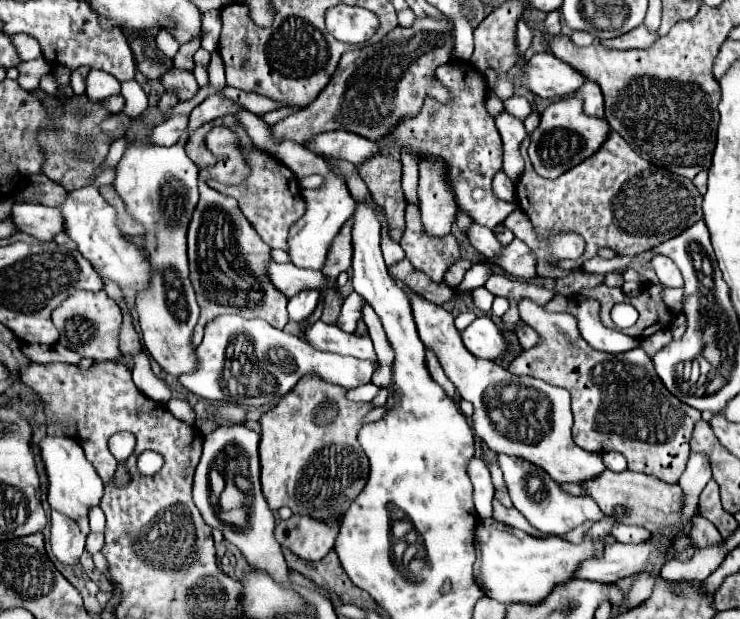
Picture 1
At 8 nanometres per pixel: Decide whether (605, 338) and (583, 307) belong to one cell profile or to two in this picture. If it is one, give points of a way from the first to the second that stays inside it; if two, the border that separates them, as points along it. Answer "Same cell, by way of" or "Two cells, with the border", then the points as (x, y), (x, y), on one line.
Same cell, by way of (594, 330)

